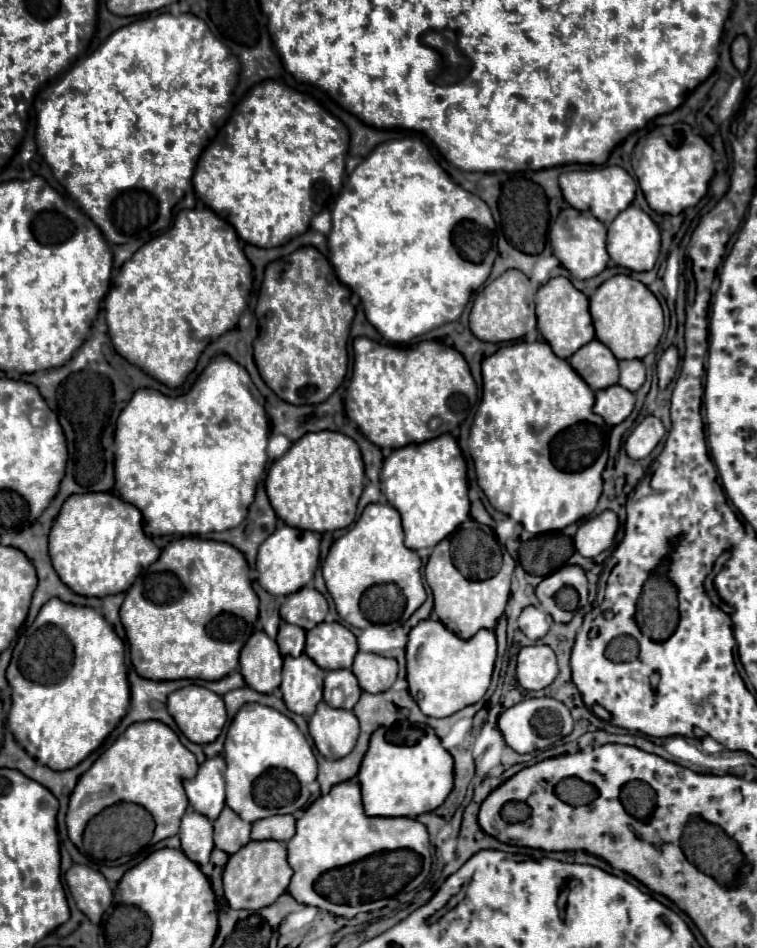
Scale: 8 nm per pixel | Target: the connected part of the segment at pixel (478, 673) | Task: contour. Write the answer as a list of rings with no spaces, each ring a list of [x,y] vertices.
[[[421,620],[407,642],[407,682],[409,692],[423,714],[447,718],[483,698],[489,688],[497,640],[491,630],[479,630],[471,640],[461,640],[439,620]]]

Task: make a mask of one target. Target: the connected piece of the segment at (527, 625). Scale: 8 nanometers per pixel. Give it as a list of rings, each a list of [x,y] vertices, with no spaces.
[[[527,606],[521,616],[519,616],[519,630],[529,638],[529,640],[539,640],[549,632],[551,626],[551,618],[535,608],[535,606]]]

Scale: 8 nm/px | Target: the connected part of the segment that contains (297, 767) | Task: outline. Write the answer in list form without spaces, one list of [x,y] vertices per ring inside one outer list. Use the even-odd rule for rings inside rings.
[[[257,703],[241,706],[229,724],[223,760],[227,764],[225,802],[251,824],[261,818],[295,814],[301,810],[311,796],[309,784],[317,778],[317,760],[295,722],[277,710]]]

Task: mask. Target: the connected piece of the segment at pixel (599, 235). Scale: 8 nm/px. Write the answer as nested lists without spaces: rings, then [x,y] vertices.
[[[565,208],[559,212],[557,220],[553,222],[549,240],[553,246],[553,254],[561,262],[561,266],[567,268],[573,278],[587,280],[587,278],[601,274],[609,262],[609,254],[605,250],[605,234],[607,234],[605,224],[599,222],[597,218],[593,218],[593,214]]]

